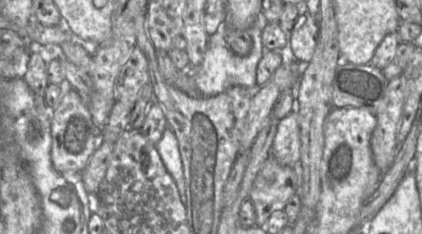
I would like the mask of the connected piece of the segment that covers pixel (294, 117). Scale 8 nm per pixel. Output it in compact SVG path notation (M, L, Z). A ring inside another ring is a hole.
M293 111L279 121L272 146L272 157L281 165L297 166L301 157L298 114Z

